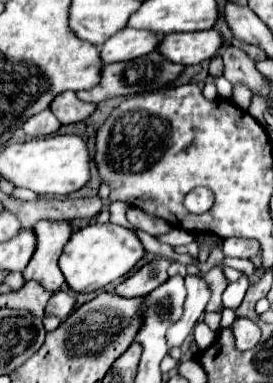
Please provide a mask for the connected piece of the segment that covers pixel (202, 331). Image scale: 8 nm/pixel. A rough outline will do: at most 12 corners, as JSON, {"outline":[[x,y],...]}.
{"outline":[[199,321],[193,329],[199,351],[205,351],[215,341],[205,321]]}

